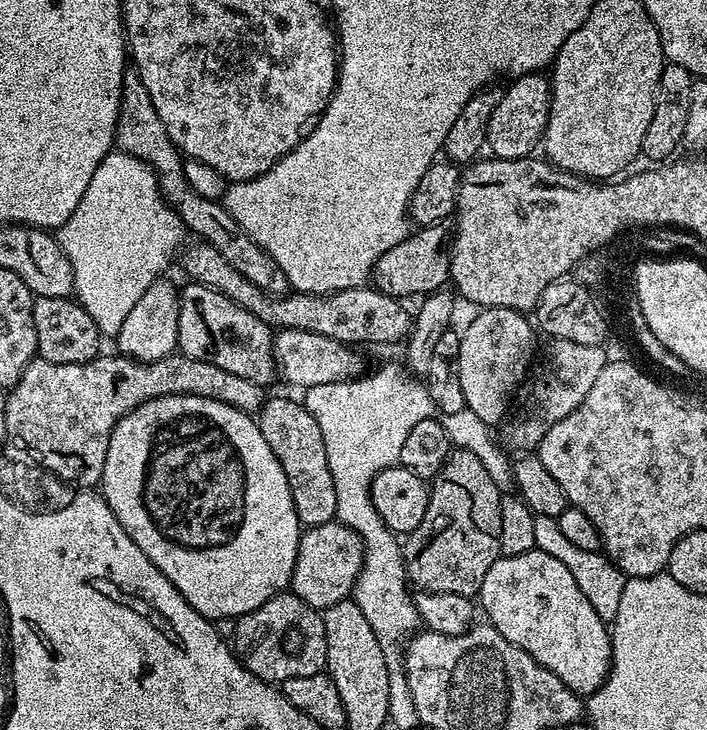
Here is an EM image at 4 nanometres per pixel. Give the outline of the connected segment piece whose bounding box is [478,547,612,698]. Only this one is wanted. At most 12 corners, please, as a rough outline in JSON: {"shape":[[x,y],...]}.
{"shape":[[501,556],[487,623],[587,698],[612,668],[609,625],[558,558]]}

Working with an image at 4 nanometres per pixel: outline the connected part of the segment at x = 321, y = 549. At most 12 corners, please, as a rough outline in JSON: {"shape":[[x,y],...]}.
{"shape":[[334,519],[300,533],[290,590],[329,608],[353,595],[364,543]]}

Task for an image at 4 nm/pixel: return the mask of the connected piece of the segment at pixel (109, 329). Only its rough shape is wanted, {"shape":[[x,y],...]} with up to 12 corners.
{"shape":[[109,152],[55,233],[114,338],[184,223],[156,171]]}

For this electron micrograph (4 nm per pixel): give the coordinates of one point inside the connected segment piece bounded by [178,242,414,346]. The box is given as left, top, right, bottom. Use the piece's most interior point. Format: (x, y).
(354, 316)

